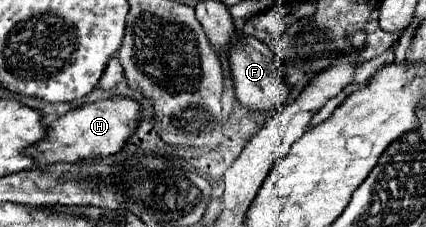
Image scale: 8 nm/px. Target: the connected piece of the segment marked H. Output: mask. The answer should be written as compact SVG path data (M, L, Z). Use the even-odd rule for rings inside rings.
M108 97L94 103L84 103L56 119L42 141L26 149L26 155L38 157L42 165L76 163L88 157L108 157L118 153L140 123L142 105L130 97Z

